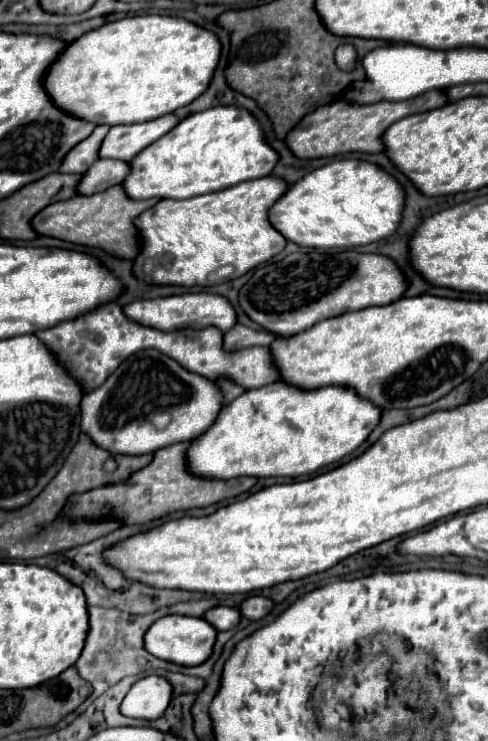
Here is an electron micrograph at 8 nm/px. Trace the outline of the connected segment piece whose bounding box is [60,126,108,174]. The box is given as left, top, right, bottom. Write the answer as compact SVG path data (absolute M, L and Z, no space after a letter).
M96 126L92 136L84 138L68 156L64 156L64 164L60 166L60 174L84 174L96 160L98 160L98 148L108 132L108 126Z

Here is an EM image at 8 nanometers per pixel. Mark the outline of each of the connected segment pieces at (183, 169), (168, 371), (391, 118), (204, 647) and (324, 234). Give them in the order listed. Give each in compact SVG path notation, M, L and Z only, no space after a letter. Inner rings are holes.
M216 106L180 120L168 134L164 134L162 138L146 146L130 162L130 174L124 178L122 186L124 186L124 192L128 192L128 196L138 200L148 200L148 198L172 198L172 200L184 198L186 200L196 194L210 194L216 190L236 186L246 180L264 178L272 172L276 162L278 162L278 154L264 142L262 130L250 112L238 106Z
M142 350L142 352L132 354L128 360L124 360L100 388L92 390L90 394L86 394L82 398L82 402L80 402L80 410L82 410L80 432L86 434L98 448L104 448L112 454L142 456L142 454L152 454L152 452L156 452L164 446L176 444L176 442L198 438L212 426L220 408L222 408L222 394L214 382L206 380L204 376L184 370L176 360L172 360L170 356L166 356L158 350ZM152 412L168 412L170 424L162 430L154 428L150 422Z
M431 91L416 98L401 102L378 102L370 106L358 106L350 102L332 102L326 106L316 108L308 116L304 116L284 138L290 152L300 160L312 160L312 158L326 158L326 156L340 156L348 152L366 152L372 154L372 146L382 146L380 136L384 130L413 114L424 113L448 103L445 92Z
M164 616L156 620L144 634L144 648L160 660L180 664L180 666L198 666L206 662L208 656L212 654L214 640L216 640L216 630L202 618Z
M336 160L290 184L284 196L270 206L268 220L286 240L298 246L350 248L394 234L402 210L404 192L392 176L364 160Z

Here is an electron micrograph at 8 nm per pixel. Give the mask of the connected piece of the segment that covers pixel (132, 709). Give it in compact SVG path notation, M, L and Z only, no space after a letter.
M160 676L138 680L120 704L120 712L136 720L156 720L172 700L172 686Z

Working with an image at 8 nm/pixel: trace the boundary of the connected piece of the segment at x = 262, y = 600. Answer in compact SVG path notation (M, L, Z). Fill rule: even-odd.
M250 596L238 606L238 610L248 620L260 620L272 610L272 600L266 596Z

